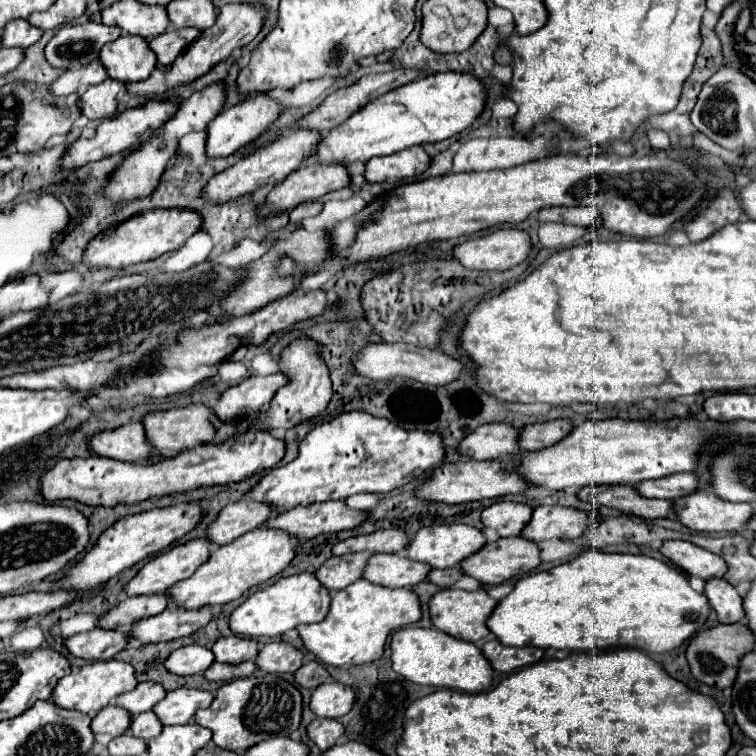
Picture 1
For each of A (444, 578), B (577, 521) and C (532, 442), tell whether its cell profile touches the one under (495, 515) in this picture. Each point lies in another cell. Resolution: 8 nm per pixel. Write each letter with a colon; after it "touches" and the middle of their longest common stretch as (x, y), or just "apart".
A: apart
B: touches (528, 522)
C: apart

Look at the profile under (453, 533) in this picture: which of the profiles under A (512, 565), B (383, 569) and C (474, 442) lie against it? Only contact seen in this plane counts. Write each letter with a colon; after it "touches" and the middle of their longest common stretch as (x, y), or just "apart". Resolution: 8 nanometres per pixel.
A: touches (471, 554)
B: touches (416, 560)
C: apart

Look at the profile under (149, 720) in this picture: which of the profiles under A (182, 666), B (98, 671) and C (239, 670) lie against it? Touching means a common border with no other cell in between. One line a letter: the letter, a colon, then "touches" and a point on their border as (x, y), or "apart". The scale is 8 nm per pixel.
A: apart
B: apart
C: apart

